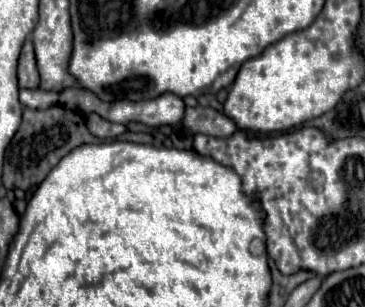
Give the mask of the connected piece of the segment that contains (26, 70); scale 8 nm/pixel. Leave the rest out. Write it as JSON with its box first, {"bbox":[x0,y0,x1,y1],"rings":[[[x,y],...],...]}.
{"bbox":[18,38,40,88],"rings":[[[28,38],[22,46],[22,54],[18,60],[18,86],[20,88],[38,88],[40,76],[36,70],[36,60],[34,60],[34,48],[32,48],[32,40]]]}

